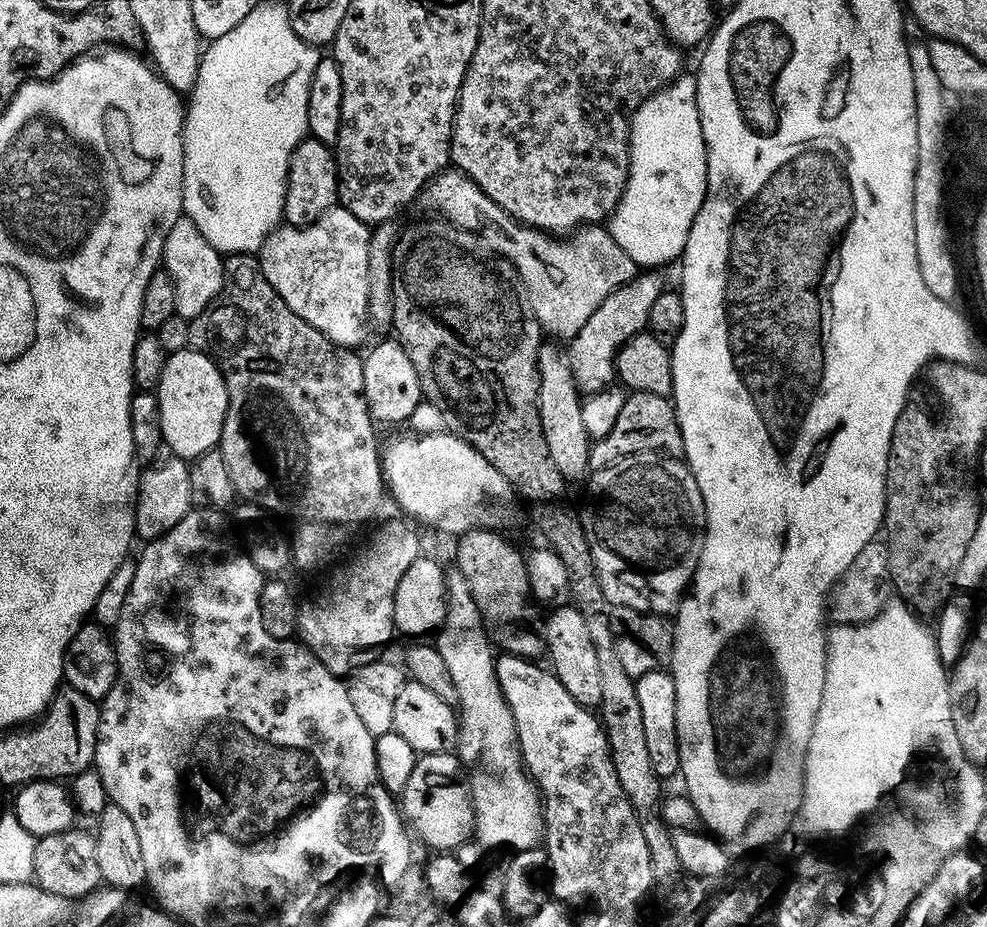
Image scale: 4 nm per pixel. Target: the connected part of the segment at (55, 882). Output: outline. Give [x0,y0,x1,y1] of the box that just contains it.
[30,831,102,902]

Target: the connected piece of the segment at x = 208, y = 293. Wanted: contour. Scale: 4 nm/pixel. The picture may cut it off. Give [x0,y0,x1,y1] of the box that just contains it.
[162,218,226,321]

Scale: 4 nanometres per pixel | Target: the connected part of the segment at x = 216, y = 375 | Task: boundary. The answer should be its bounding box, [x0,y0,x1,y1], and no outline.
[154,350,228,462]

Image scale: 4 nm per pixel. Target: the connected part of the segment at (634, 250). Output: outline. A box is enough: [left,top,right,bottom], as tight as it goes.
[606,74,708,266]

